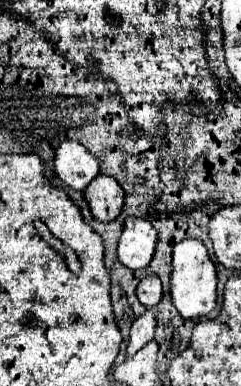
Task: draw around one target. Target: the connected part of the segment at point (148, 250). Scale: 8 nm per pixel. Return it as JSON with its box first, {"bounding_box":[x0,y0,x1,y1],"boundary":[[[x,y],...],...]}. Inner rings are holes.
{"bounding_box":[118,217,158,269],"boundary":[[[128,217],[118,243],[118,259],[130,269],[146,269],[154,257],[158,231],[146,219]]]}

